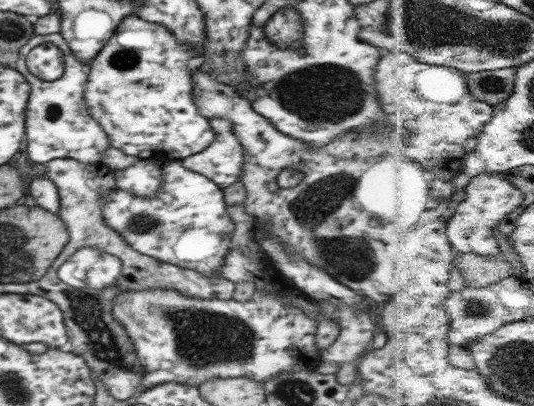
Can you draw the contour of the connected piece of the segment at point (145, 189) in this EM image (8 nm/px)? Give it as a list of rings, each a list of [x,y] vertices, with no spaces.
[[[139,159],[125,168],[114,171],[117,189],[129,191],[134,197],[150,197],[162,185],[162,169],[150,159]]]

